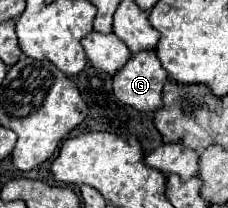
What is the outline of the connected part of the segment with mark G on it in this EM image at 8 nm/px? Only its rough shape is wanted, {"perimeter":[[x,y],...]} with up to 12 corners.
{"perimeter":[[154,49],[130,55],[114,95],[144,113],[168,79]]}

